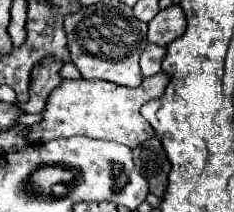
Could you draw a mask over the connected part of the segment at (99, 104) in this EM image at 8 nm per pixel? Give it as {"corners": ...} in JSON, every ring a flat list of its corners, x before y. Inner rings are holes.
{"corners":[[158,73,154,77,146,77,140,87,128,89,116,83,106,83,100,79,64,79,48,97,46,107,42,111,42,121,28,127,26,141,28,143,46,143,60,137,74,137,84,135,90,139,102,141,116,141,126,147,136,147,138,143,146,141,154,131,142,119,140,107,156,99,164,93,168,83,166,73]]}

